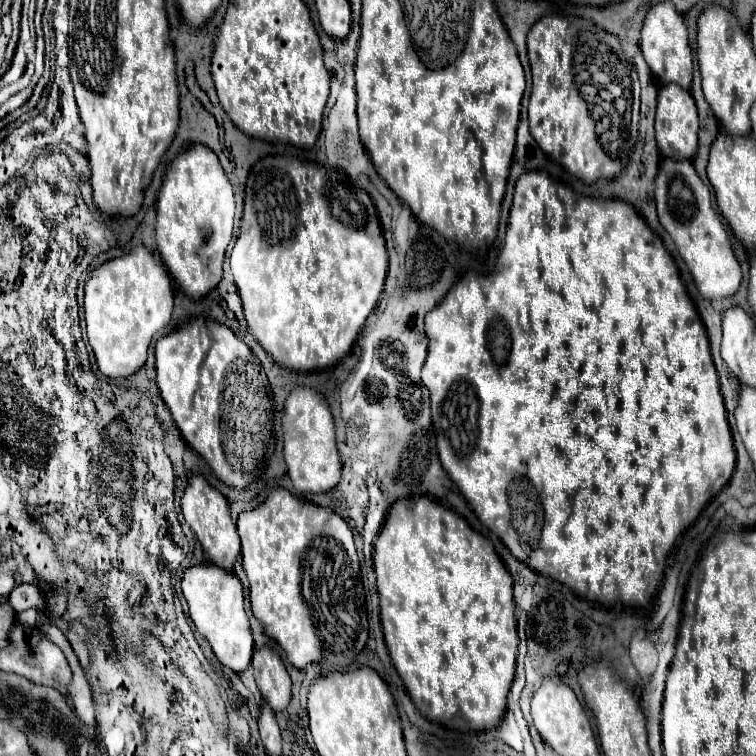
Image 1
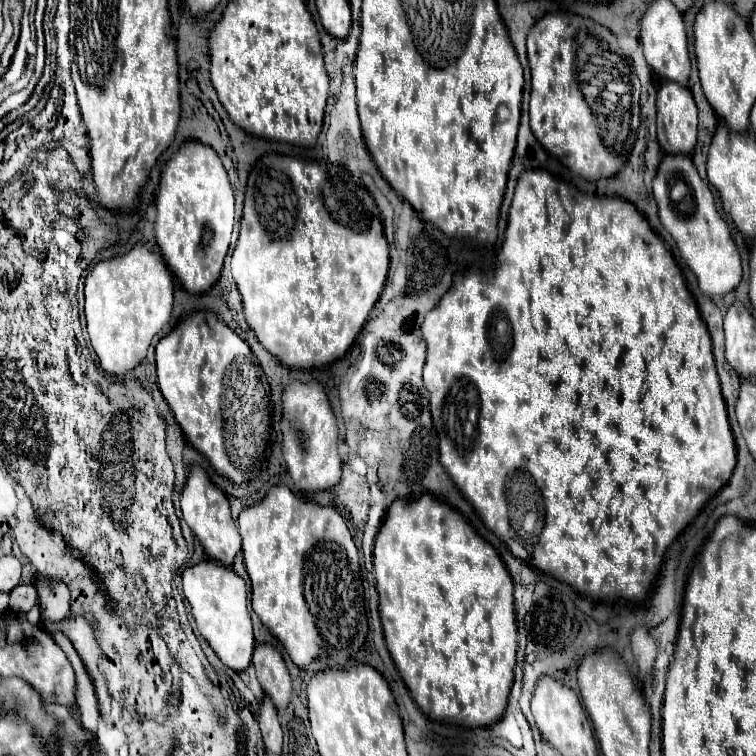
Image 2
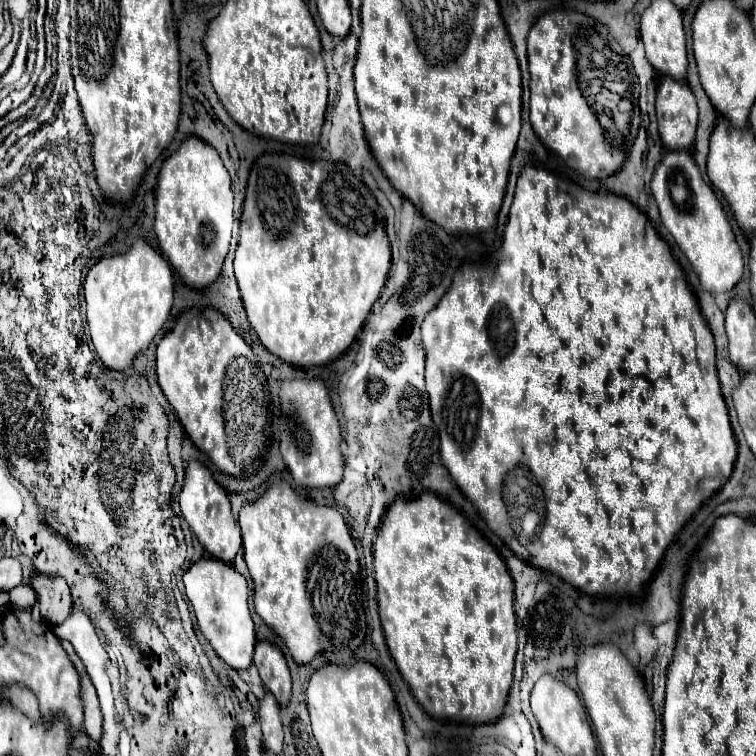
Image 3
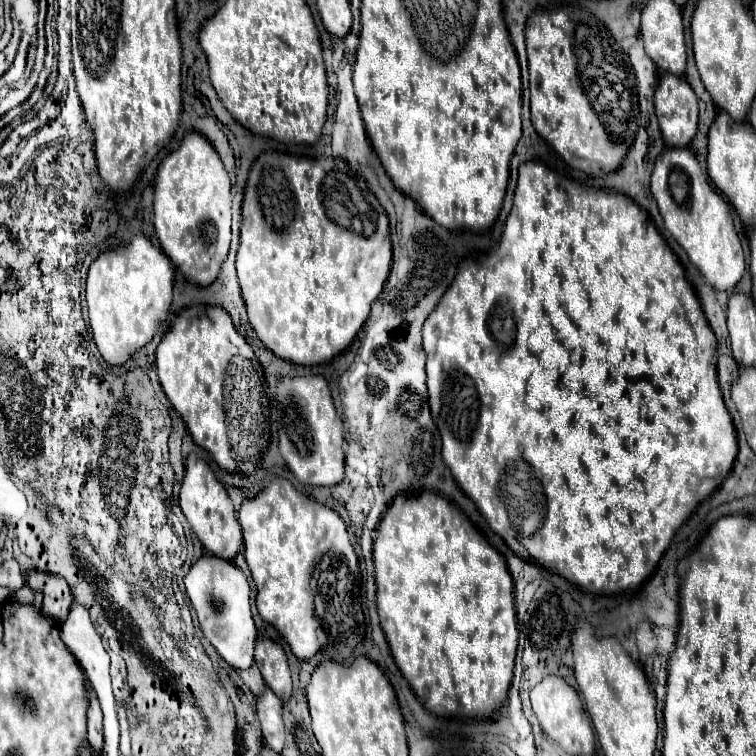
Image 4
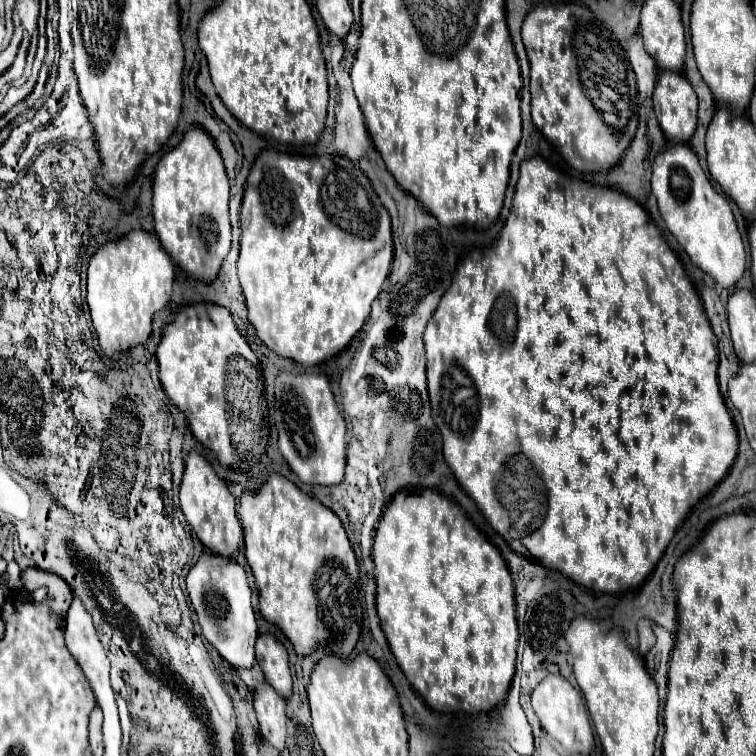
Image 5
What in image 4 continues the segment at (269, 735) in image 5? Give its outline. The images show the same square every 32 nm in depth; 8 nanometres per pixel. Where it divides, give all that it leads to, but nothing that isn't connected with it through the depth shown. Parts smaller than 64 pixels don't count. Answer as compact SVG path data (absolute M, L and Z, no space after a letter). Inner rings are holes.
M270 688L258 698L256 710L258 710L258 720L262 724L262 734L266 746L270 746L276 752L282 752L284 748L284 722L282 722L282 702Z

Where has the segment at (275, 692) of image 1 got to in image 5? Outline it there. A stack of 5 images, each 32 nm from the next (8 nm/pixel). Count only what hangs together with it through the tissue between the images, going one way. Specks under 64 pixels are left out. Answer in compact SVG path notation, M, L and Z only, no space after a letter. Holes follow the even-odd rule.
M272 634L258 636L258 640L256 640L256 662L262 668L266 682L282 698L290 698L292 676L290 676L290 668L288 668L288 652Z

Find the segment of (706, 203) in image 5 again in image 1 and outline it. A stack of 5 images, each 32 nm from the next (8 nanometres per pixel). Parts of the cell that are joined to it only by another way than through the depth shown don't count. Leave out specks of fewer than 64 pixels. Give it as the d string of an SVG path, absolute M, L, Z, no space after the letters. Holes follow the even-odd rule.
M664 160L656 178L656 206L658 218L664 230L674 240L682 260L686 262L690 274L694 276L696 288L706 300L722 300L732 296L742 280L740 264L730 246L726 226L710 204L710 192L706 184L698 178L692 162L674 164L674 160Z

